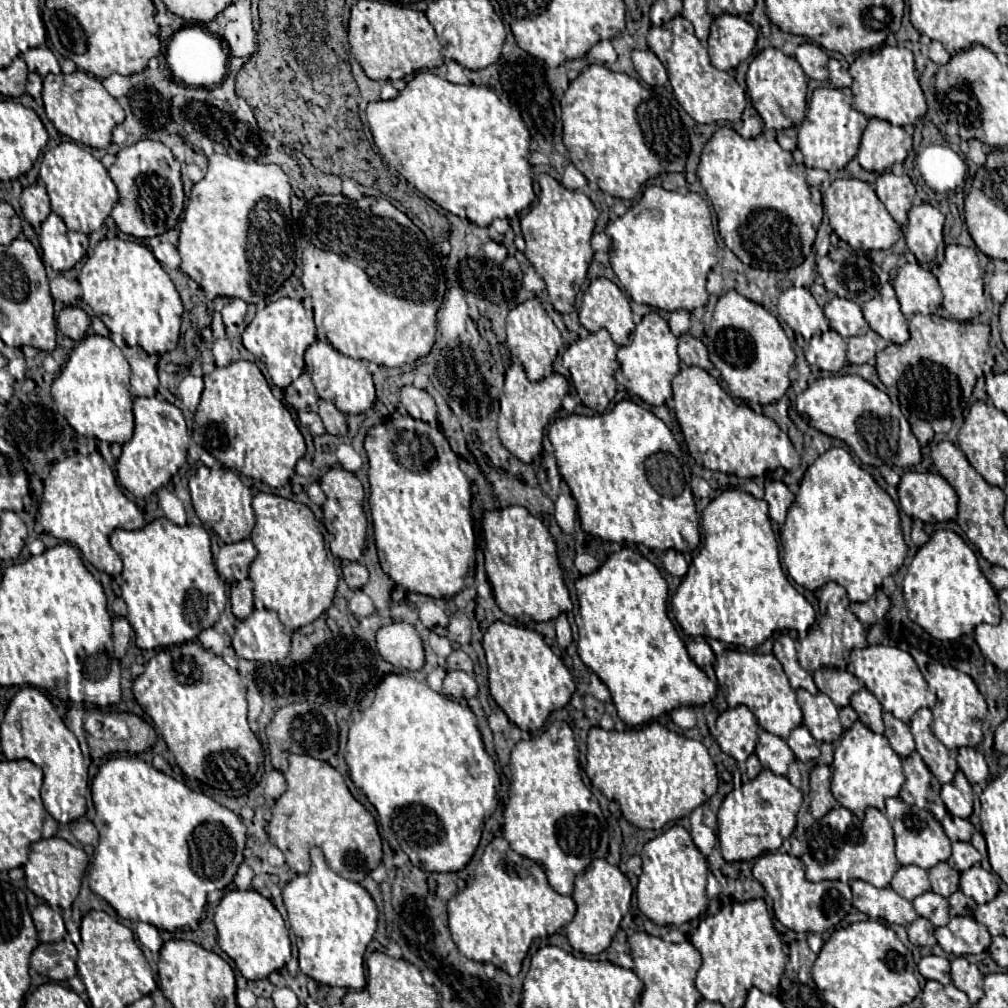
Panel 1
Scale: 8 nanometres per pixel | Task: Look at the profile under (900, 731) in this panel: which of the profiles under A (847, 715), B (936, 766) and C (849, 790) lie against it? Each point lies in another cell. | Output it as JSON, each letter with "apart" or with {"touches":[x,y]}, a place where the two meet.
{"A":"apart","B":{"touches":[912,737]},"C":{"touches":[892,746]}}

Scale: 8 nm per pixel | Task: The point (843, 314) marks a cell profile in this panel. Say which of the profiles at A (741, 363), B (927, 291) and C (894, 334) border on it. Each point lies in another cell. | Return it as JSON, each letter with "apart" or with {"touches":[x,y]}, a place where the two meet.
{"A":"apart","B":"apart","C":{"touches":[864,317]}}

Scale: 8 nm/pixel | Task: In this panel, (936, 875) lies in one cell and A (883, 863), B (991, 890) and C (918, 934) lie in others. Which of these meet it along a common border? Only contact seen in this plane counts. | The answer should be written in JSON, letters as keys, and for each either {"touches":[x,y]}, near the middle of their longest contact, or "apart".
{"A":"apart","B":{"touches":[959,881]},"C":"apart"}

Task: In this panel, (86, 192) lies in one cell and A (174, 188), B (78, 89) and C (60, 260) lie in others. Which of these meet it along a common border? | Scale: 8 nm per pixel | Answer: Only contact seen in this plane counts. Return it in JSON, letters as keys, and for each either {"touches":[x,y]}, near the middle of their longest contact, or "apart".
{"A":{"touches":[116,189]},"B":{"touches":[82,144]},"C":{"touches":[66,225]}}

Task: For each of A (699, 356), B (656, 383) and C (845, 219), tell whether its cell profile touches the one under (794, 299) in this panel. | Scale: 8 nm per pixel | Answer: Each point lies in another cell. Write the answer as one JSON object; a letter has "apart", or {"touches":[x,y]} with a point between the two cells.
{"A":"apart","B":"apart","C":"apart"}

